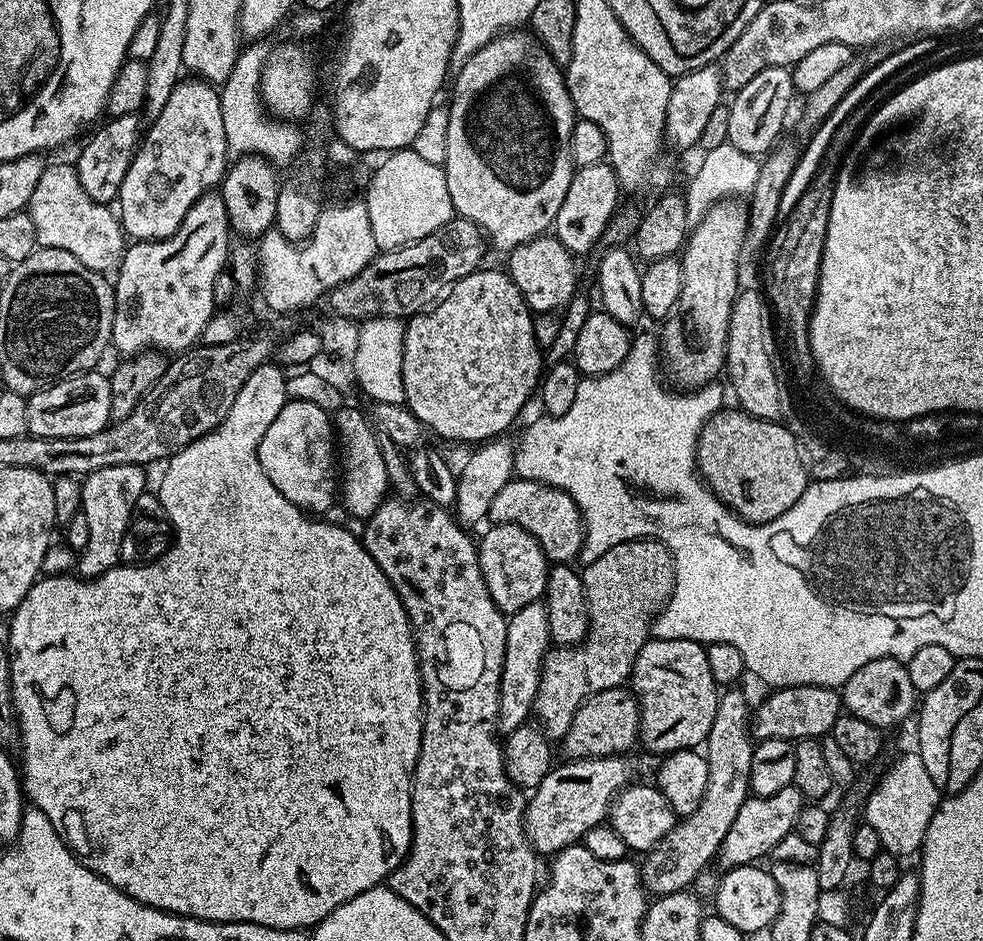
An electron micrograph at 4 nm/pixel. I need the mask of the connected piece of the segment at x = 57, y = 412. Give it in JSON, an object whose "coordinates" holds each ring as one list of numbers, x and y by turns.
{"coordinates":[[100,370,81,372,56,384,49,384,27,397,28,431,42,438,82,438,98,434,112,420,110,410,110,382]]}

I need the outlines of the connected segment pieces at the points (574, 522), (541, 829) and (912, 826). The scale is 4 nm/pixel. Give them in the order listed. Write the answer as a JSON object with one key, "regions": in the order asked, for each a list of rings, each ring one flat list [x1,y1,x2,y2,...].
{"regions":[[[510,479,491,502,487,519,492,524,517,524,522,526,542,546,549,561,567,564,575,561,584,545,584,519,570,494,537,480]],[[586,756,583,758,572,758,568,764,557,763,548,773,546,778,531,793,524,810,524,831,528,833,528,840,537,853,555,854,571,844,583,841,584,836,592,828,599,828,605,823,609,815,612,801,620,793,621,788,628,787,630,777,625,761,618,756]],[[919,751,900,755,884,772,874,792,866,800,865,823,877,831,881,847,887,854,912,857,924,842,926,827,930,824,942,794,931,781]]]}

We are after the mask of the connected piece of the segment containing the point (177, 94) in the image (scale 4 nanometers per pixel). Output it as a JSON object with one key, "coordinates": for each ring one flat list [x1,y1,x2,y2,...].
{"coordinates":[[181,78,178,86,174,86,166,106,162,106,162,114,154,117,151,123,149,128,147,125,140,146,126,170,126,178,118,197,120,227,133,241,170,238,170,234,174,234,174,230,182,226,186,214,190,214,190,206,194,206,194,202,198,202,198,198,202,198,207,192,213,191,223,181,224,174,230,167,220,93,208,81]]}

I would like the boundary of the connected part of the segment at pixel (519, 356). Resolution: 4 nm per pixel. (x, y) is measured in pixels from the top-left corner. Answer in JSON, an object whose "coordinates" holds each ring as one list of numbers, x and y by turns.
{"coordinates":[[488,267,454,282,431,307,411,317,404,329,404,404,429,433,437,432,448,440,485,442,503,437,528,399,533,399,546,368,545,353,534,338,532,309,507,271,495,272]]}

